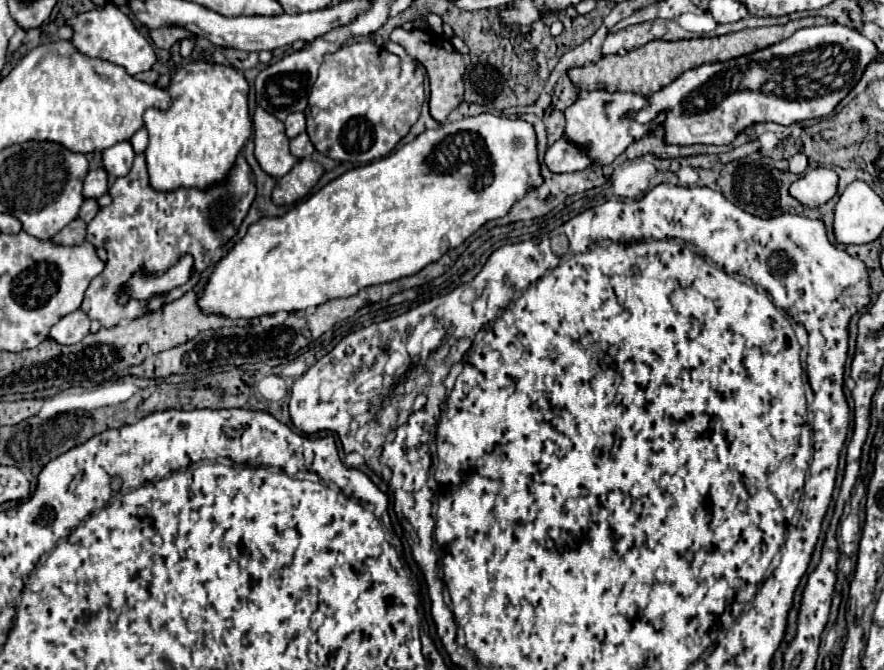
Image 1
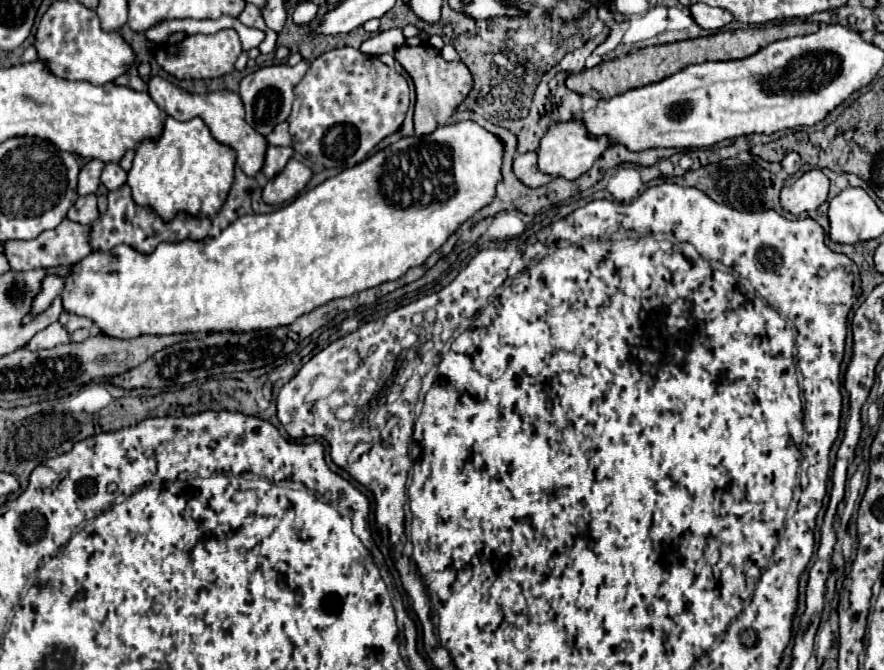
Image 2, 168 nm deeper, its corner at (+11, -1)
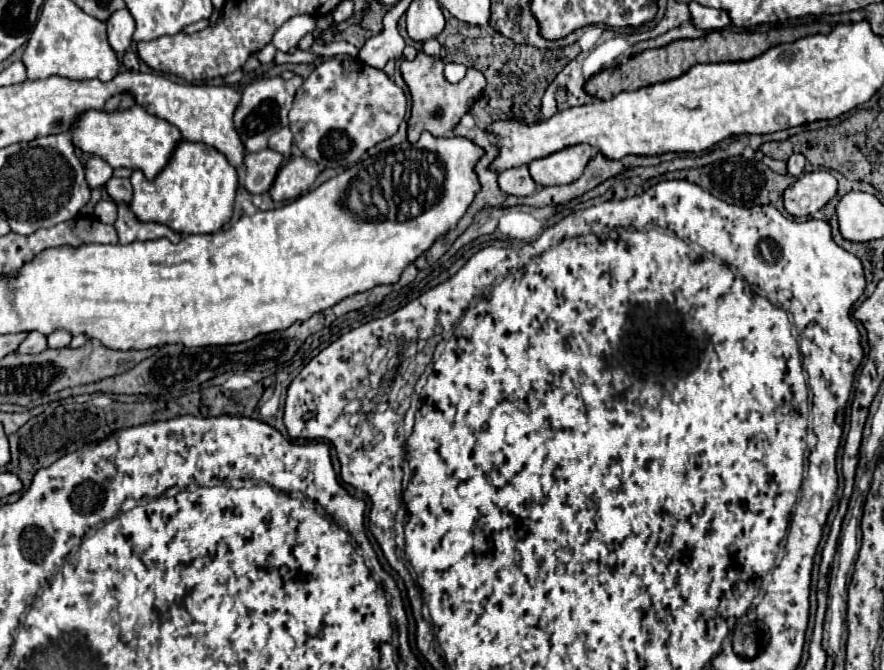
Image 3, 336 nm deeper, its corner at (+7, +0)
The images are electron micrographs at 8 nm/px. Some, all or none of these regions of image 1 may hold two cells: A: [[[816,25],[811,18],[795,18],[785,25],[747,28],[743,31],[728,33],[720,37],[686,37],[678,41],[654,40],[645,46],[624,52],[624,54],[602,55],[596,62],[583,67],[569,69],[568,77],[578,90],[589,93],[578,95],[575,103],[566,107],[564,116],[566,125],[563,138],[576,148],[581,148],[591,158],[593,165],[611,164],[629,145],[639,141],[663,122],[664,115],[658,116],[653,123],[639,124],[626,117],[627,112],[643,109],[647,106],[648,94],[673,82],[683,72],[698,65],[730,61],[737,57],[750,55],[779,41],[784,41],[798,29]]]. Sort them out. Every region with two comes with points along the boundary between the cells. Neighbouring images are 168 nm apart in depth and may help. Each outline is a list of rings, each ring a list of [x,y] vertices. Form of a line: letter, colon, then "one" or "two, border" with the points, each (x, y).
A: two, border (589, 92), (601, 89), (609, 92), (635, 92), (646, 96)

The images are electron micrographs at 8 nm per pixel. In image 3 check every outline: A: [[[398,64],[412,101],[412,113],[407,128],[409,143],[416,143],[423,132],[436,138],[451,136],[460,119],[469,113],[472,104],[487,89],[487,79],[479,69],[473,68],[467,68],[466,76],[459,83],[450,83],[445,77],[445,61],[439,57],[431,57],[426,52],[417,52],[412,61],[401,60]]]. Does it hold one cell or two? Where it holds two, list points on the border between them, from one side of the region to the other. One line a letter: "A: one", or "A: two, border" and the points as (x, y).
A: one

